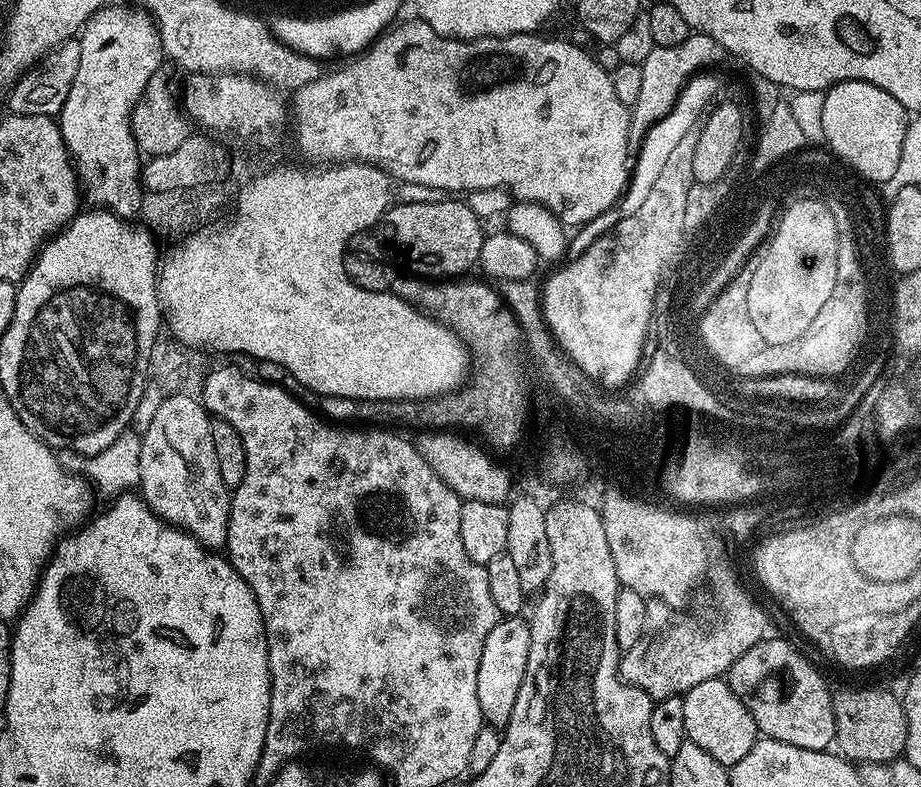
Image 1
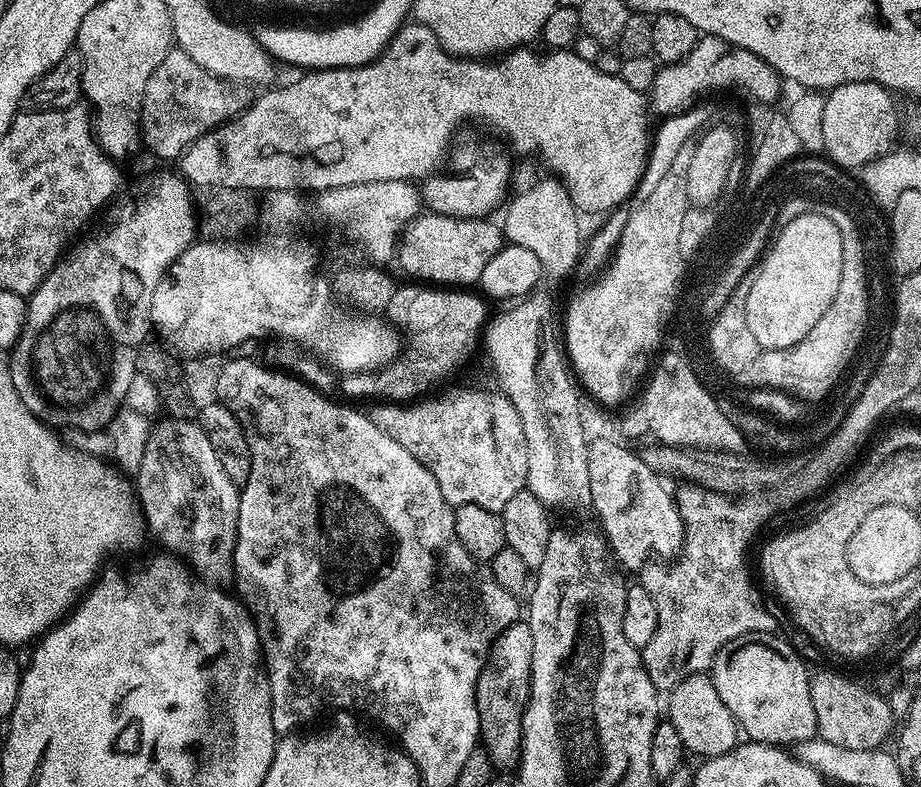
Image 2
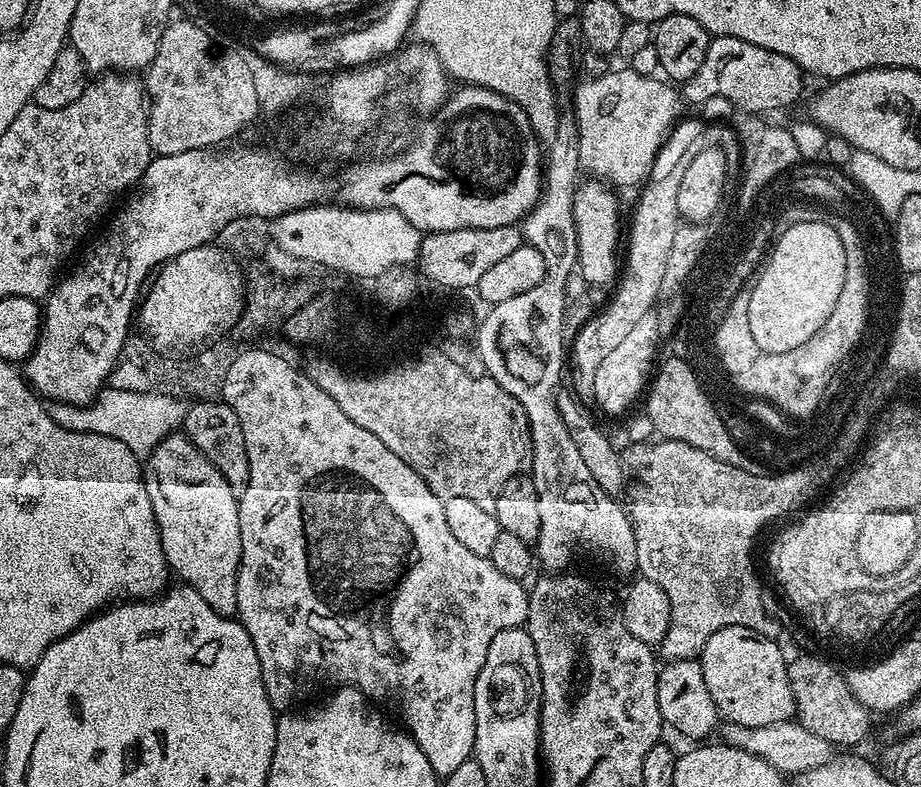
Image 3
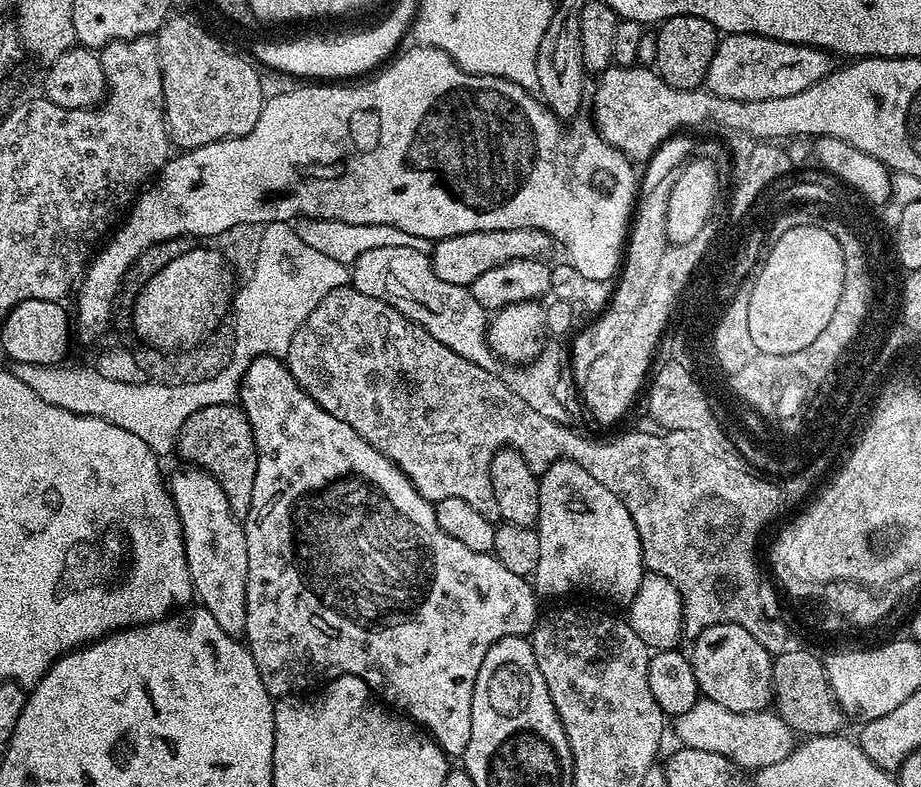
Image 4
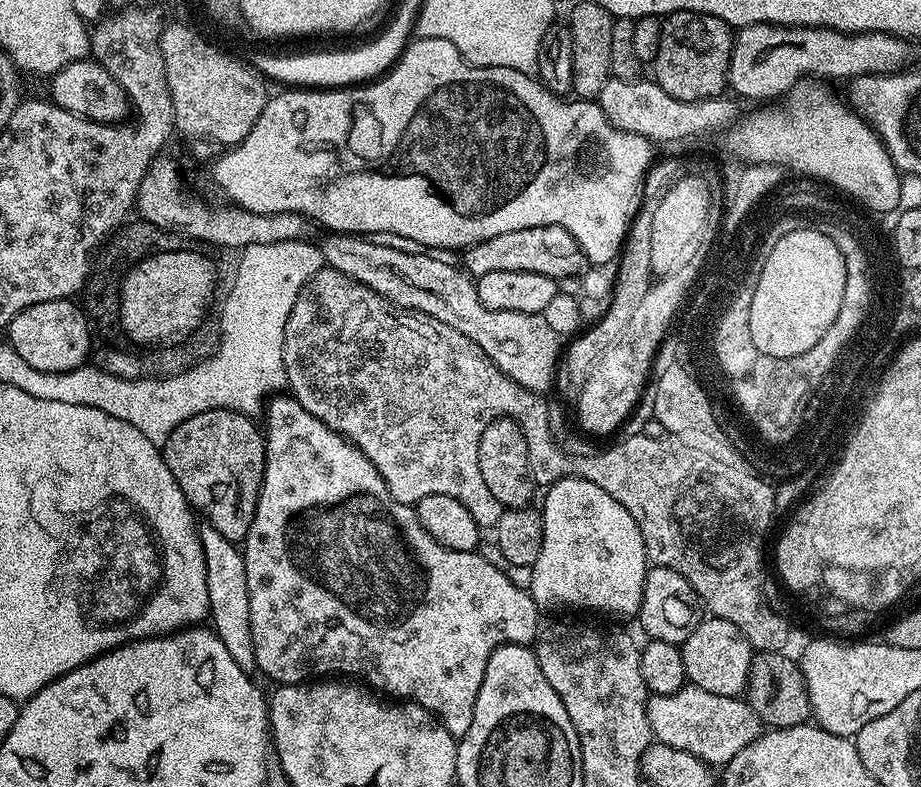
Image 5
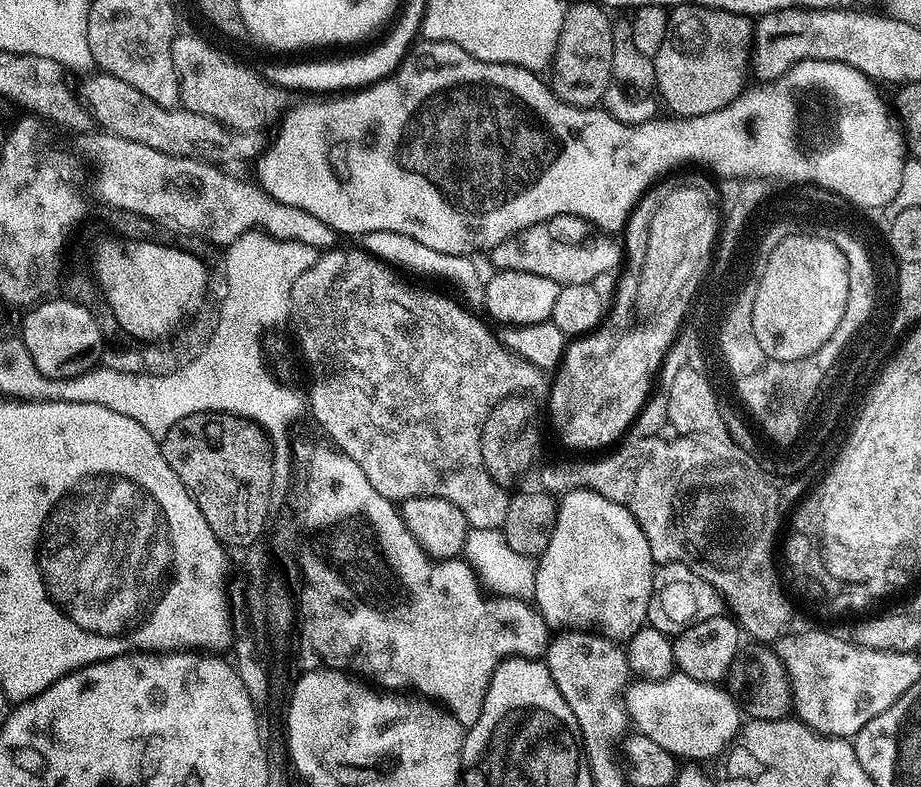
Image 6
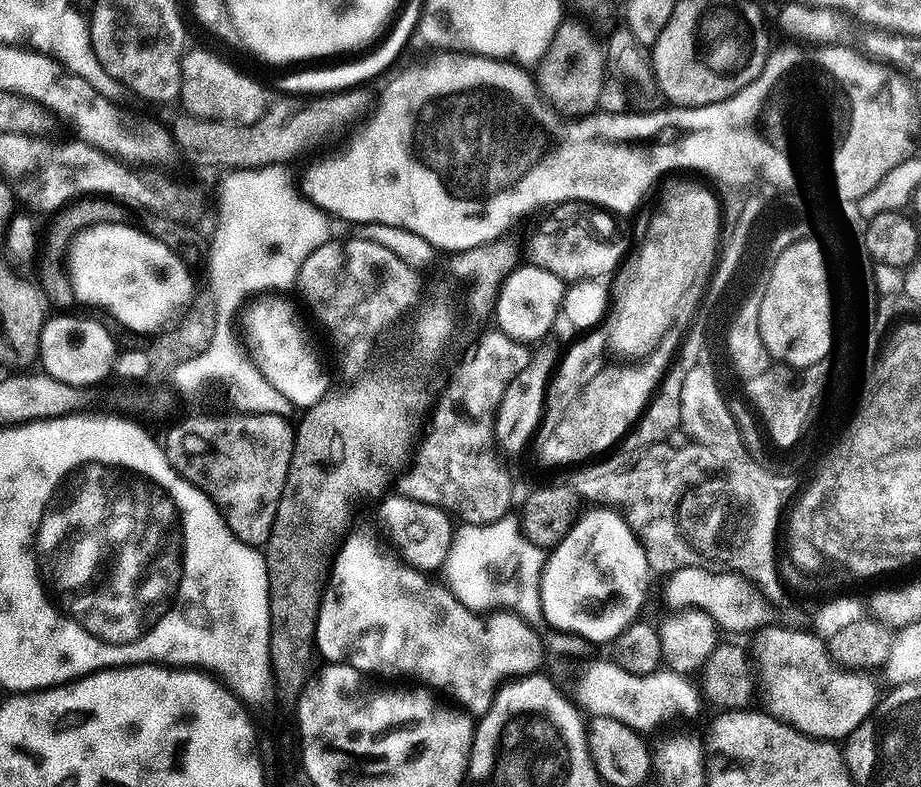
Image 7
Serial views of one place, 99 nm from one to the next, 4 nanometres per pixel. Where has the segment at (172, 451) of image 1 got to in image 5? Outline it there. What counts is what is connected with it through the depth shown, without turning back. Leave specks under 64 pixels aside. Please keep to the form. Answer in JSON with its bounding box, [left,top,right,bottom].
[200,526,256,673]

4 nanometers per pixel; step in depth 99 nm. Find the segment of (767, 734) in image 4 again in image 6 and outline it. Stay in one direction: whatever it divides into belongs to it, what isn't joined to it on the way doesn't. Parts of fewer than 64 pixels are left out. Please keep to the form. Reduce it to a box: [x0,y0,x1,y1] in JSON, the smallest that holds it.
[622,674,742,762]

